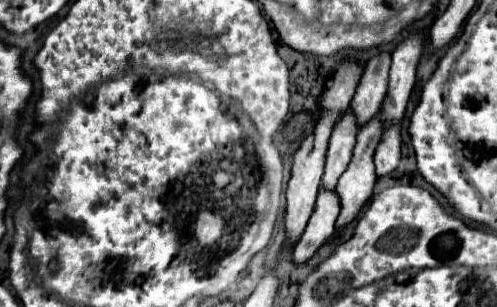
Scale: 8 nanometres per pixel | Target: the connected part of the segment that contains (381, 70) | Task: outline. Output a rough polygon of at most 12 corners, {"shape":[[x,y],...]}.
{"shape":[[391,52],[367,62],[351,100],[359,126],[387,96]]}

